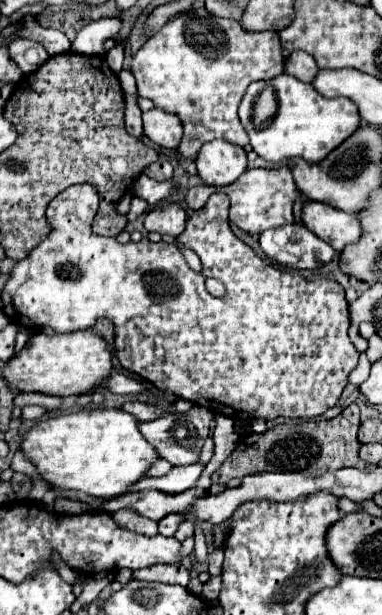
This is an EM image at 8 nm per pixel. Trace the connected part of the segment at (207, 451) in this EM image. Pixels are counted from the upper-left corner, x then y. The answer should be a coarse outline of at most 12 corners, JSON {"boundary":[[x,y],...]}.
{"boundary":[[207,439],[195,465],[173,467],[163,477],[143,477],[129,491],[191,489],[213,455]]}

